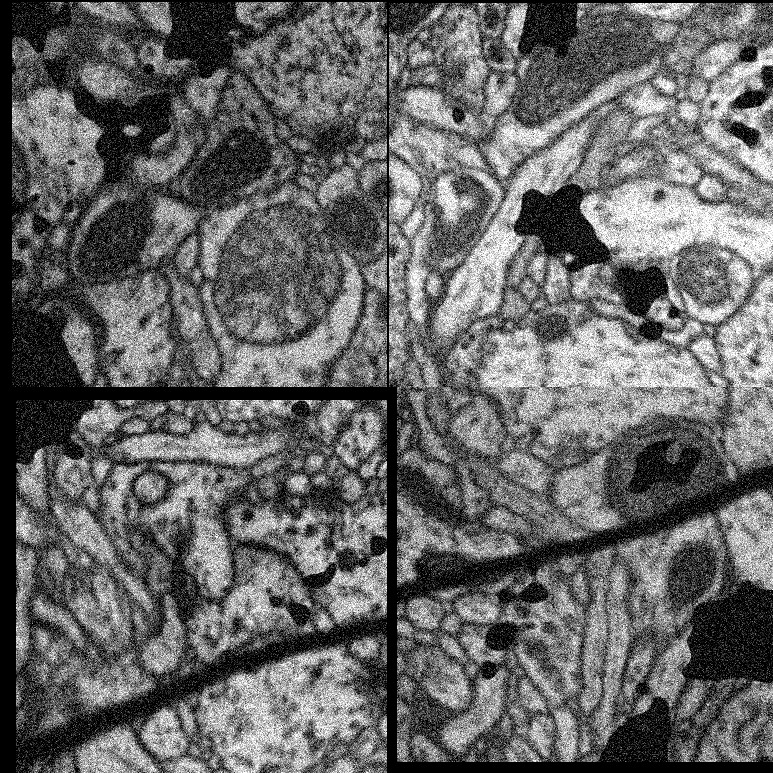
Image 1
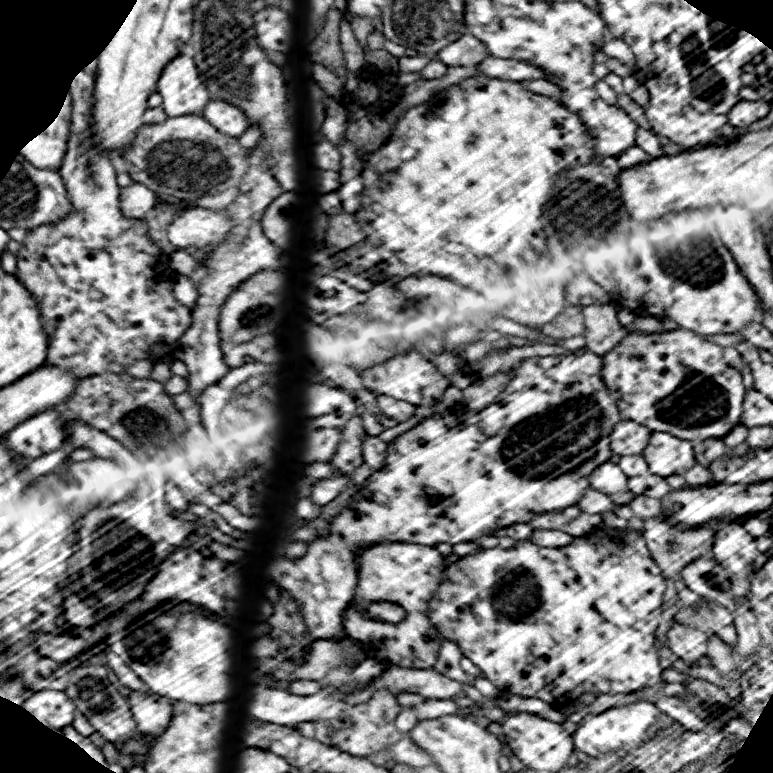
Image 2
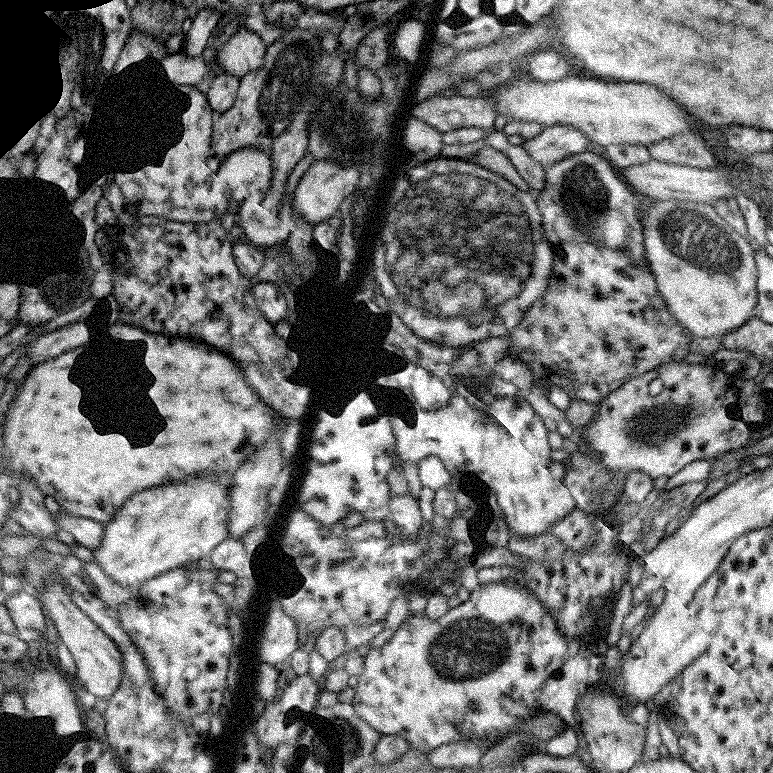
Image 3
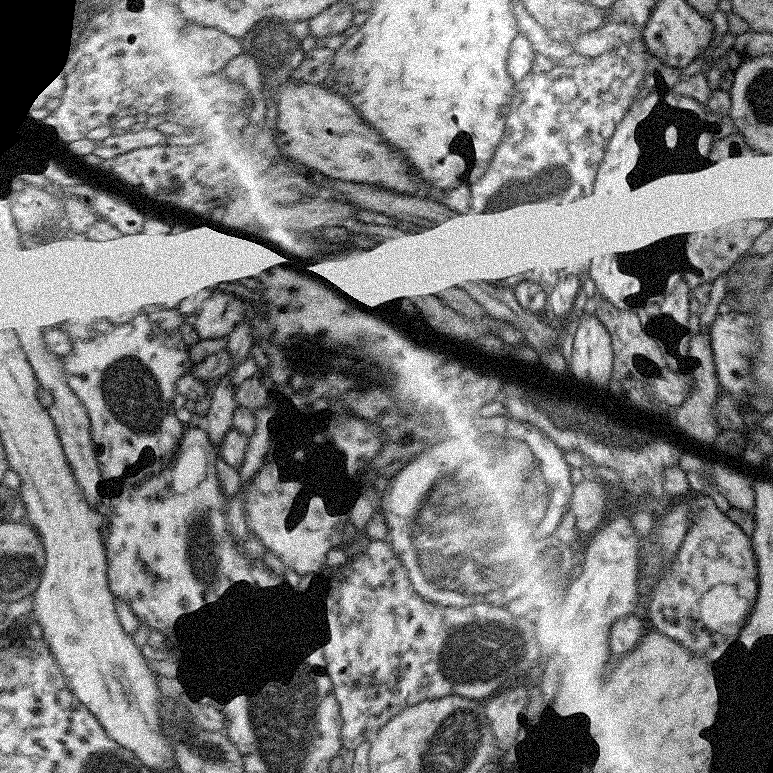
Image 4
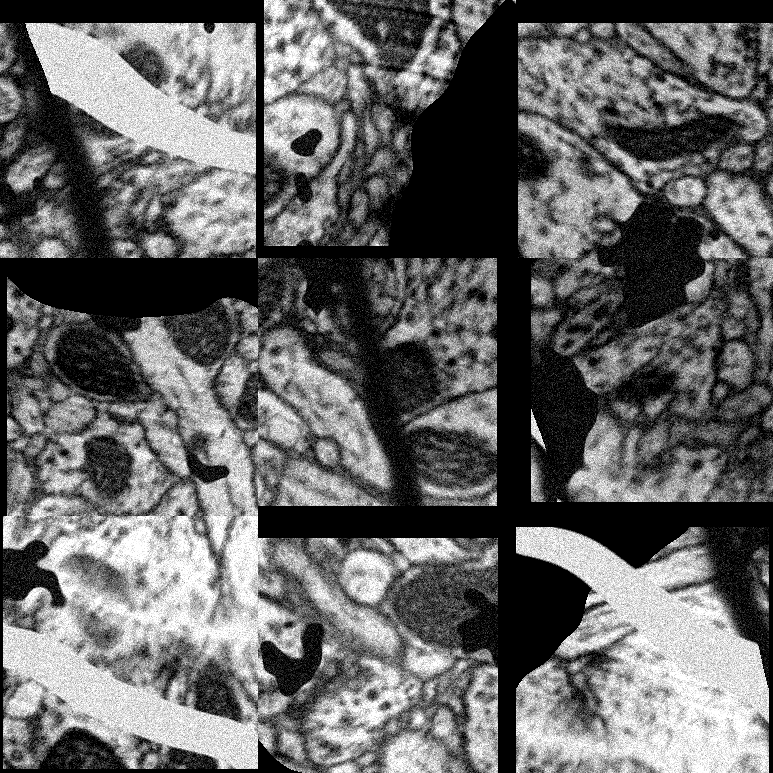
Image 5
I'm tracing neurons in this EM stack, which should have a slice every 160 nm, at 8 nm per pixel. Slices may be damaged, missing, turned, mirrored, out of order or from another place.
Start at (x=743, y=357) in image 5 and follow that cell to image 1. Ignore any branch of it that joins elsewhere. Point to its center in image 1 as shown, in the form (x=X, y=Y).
(x=478, y=608)

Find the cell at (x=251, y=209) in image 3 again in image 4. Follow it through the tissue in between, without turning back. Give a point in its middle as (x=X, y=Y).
(x=592, y=355)

